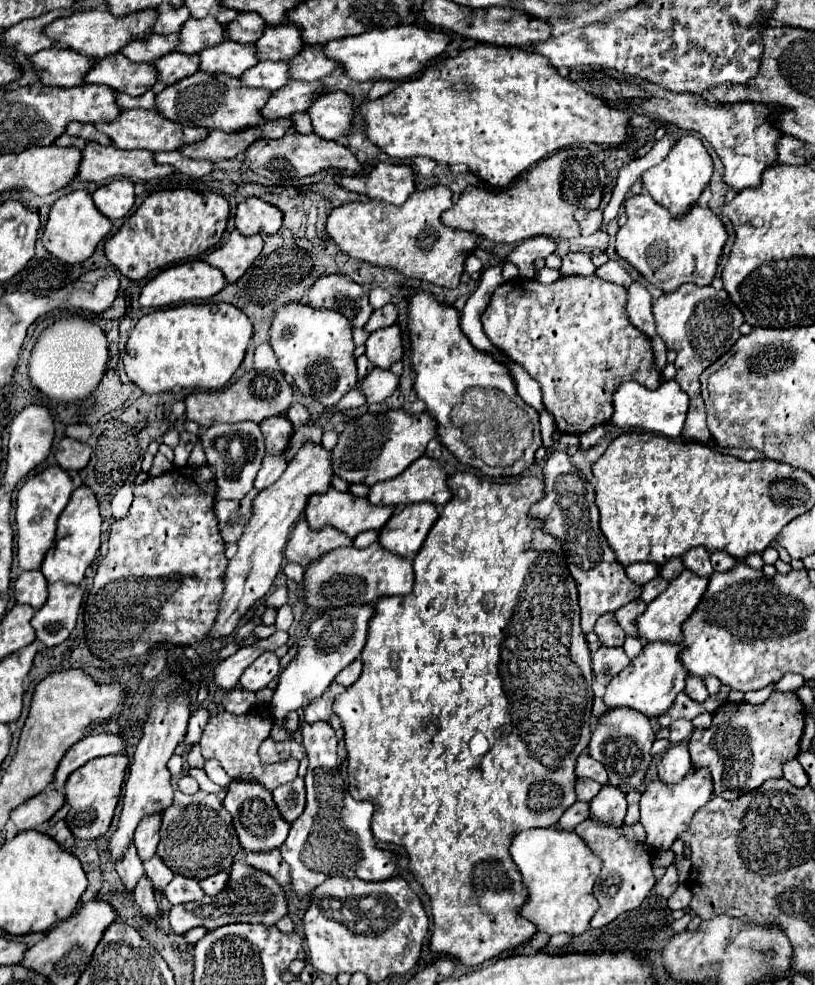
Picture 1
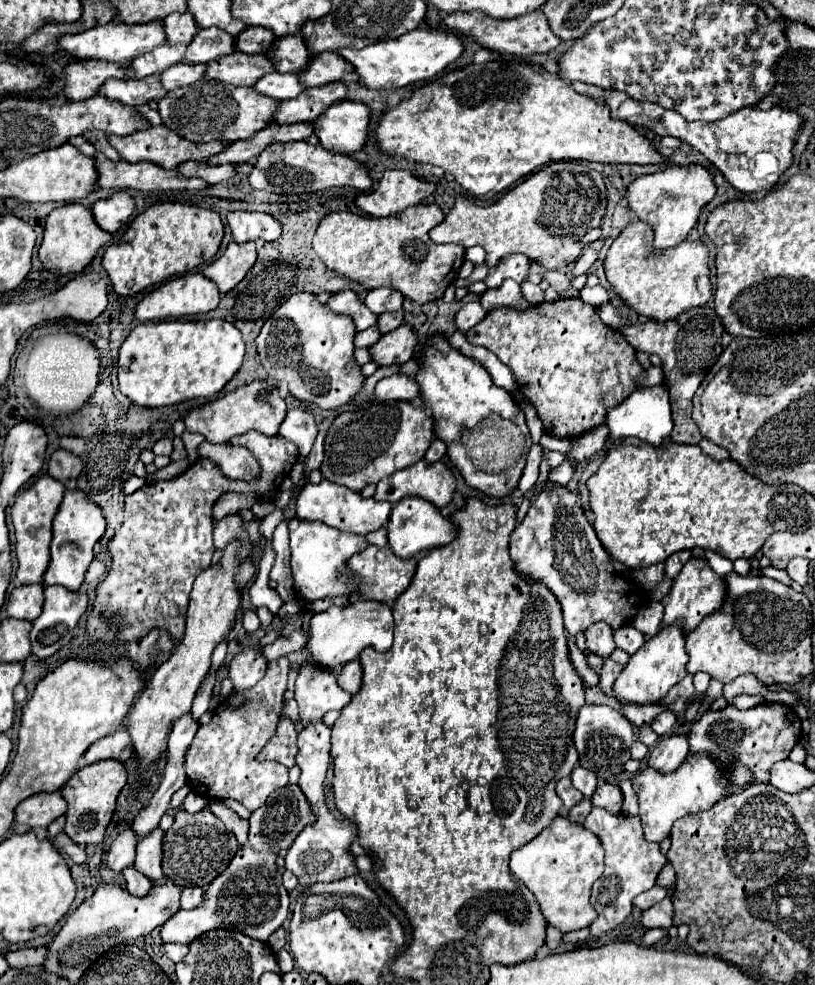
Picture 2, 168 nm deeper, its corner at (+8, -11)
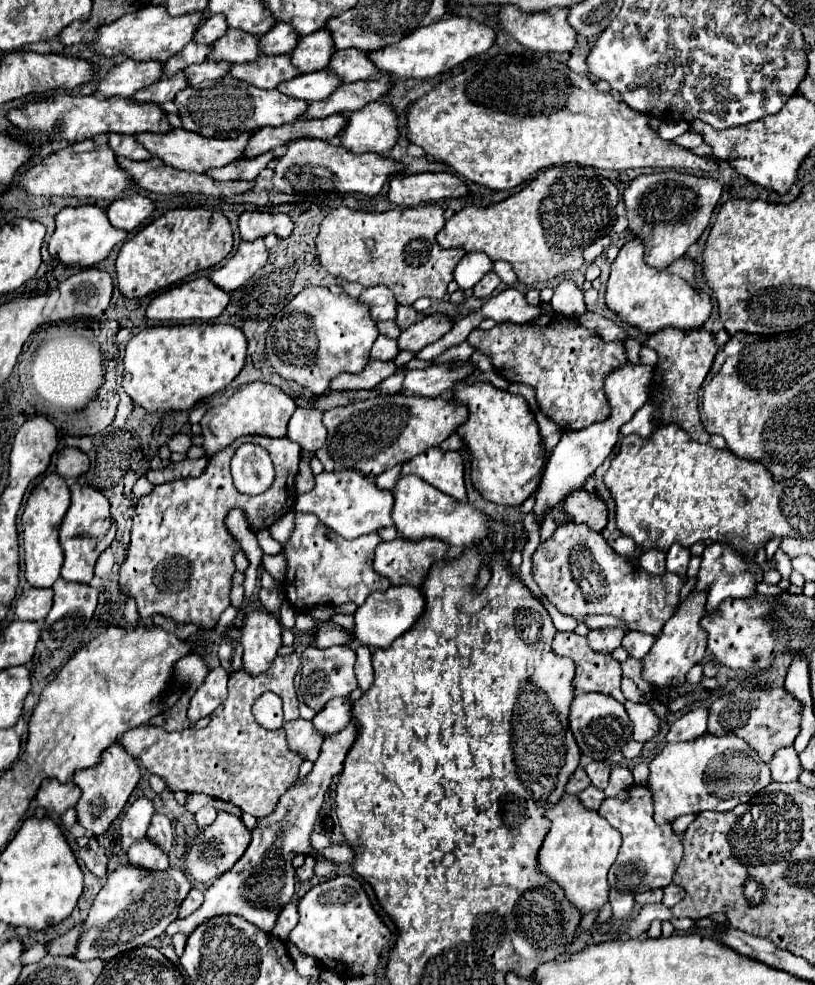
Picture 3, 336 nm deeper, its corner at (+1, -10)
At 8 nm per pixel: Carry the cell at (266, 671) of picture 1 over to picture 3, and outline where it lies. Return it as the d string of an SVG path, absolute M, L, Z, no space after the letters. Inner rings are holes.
M252 611L244 617L240 641L244 645L242 669L248 671L248 675L262 675L270 669L282 645L280 631L280 621L266 611Z

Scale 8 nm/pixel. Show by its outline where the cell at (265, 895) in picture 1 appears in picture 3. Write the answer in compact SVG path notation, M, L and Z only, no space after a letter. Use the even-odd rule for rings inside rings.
M350 723L344 731L340 731L340 735L334 735L332 739L324 739L320 757L314 763L312 771L306 777L298 779L292 787L288 787L288 791L280 797L280 801L276 803L276 809L270 815L258 819L252 831L252 841L246 853L240 857L240 863L236 863L236 867L220 875L204 891L204 903L198 911L170 923L168 931L165 931L166 935L170 937L176 933L190 935L198 925L218 915L240 915L248 923L256 925L260 931L272 933L282 907L290 903L294 895L296 877L294 877L292 859L296 853L308 853L312 849L310 835L314 831L314 823L318 821L326 789L332 781L332 775L340 773L344 757L352 747L354 739L356 739L354 723Z

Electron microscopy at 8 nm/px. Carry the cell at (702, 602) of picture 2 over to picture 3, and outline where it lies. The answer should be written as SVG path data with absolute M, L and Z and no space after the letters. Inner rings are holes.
M712 543L704 549L702 555L702 565L700 571L696 575L696 585L692 589L692 593L698 591L706 591L708 593L708 603L706 603L706 611L708 613L716 613L718 607L722 605L722 601L726 599L738 599L738 597L752 597L756 593L756 583L762 579L762 571L758 569L756 563L748 565L744 563L742 553L732 551L728 545L724 543Z

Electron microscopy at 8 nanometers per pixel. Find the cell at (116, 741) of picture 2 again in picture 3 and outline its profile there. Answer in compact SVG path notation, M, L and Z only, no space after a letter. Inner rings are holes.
M290 653L286 657L276 657L272 667L264 673L264 675L248 675L244 671L236 671L230 675L228 681L228 699L212 713L212 721L208 727L204 729L194 729L188 727L184 731L178 733L166 733L160 731L158 727L136 727L126 731L118 743L140 763L144 763L144 767L150 773L156 773L160 777L166 779L168 789L176 791L182 789L186 793L206 793L214 799L222 799L222 801L230 801L236 807L240 807L246 813L252 813L254 817L264 817L268 813L274 811L274 805L278 801L278 797L298 779L298 767L302 763L300 757L292 755L292 751L288 751L286 745L286 731L284 729L276 729L276 731L268 731L264 727L260 727L252 715L252 705L254 701L264 693L264 691L272 691L276 695L282 697L284 701L284 721L294 721L300 717L298 711L298 697L294 691L294 675L300 671L300 659L296 653Z

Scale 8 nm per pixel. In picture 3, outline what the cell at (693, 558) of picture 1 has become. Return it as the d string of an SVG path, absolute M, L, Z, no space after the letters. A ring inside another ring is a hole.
M674 543L668 553L666 553L666 569L670 573L676 573L676 575L684 575L688 571L688 563L690 563L690 551L684 549L682 545Z

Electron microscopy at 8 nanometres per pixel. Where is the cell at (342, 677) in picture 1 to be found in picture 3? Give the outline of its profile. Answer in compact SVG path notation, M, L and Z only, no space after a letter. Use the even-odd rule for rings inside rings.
M356 647L356 677L358 677L360 689L368 691L372 681L374 681L372 659L370 659L370 649L368 647Z

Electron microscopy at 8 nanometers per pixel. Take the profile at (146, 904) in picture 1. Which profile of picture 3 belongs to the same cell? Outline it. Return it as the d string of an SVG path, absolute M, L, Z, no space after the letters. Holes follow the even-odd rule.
M146 839L132 845L132 849L128 851L128 861L134 867L146 871L164 871L168 867L168 855L164 855L164 851L160 851L154 843L148 843Z

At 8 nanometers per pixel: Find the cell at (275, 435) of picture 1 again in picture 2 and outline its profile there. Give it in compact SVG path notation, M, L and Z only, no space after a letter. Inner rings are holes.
M255 430L235 436L229 444L241 444L247 447L261 464L261 476L257 482L243 480L227 480L223 472L213 464L213 460L199 458L189 466L181 476L165 482L145 484L131 496L125 496L125 522L121 530L109 540L109 552L113 558L113 566L105 580L97 586L97 598L93 602L93 610L87 614L87 632L91 640L103 640L113 644L127 646L131 640L141 640L151 628L167 630L175 642L183 636L185 630L185 608L189 604L189 592L193 580L211 564L215 546L213 546L213 504L225 492L253 492L261 500L273 500L279 492L283 478L289 474L291 466L297 462L299 452L297 446L281 436L265 436Z

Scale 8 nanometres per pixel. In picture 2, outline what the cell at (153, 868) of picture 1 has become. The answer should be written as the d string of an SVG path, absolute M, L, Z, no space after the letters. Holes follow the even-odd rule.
M157 826L157 828L153 828L153 832L149 832L149 836L145 836L145 840L139 840L139 844L137 844L137 860L135 860L137 870L143 872L153 882L163 880L163 872L161 872L163 834L165 832Z

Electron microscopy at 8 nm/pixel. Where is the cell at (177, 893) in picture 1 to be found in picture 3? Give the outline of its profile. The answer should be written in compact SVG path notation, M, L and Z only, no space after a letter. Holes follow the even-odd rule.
M118 867L96 899L92 901L86 921L80 925L80 939L76 945L74 959L108 961L124 949L142 945L156 939L166 931L166 927L178 917L178 909L190 891L190 881L178 867L168 867L166 871L144 871L138 867ZM136 895L136 897L134 897ZM120 902L122 905L120 906ZM119 907L124 907L120 909Z

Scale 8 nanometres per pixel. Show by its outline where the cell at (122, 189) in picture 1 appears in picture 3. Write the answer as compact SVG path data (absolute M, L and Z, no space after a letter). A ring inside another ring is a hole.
M128 195L110 203L106 215L112 227L122 231L136 229L154 211L154 203L144 195Z

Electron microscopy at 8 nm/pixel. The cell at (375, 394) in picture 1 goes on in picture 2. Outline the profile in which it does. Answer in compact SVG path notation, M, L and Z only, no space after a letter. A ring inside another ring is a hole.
M393 374L383 378L375 386L375 394L381 402L389 400L415 400L419 396L419 384L415 378L405 374Z

